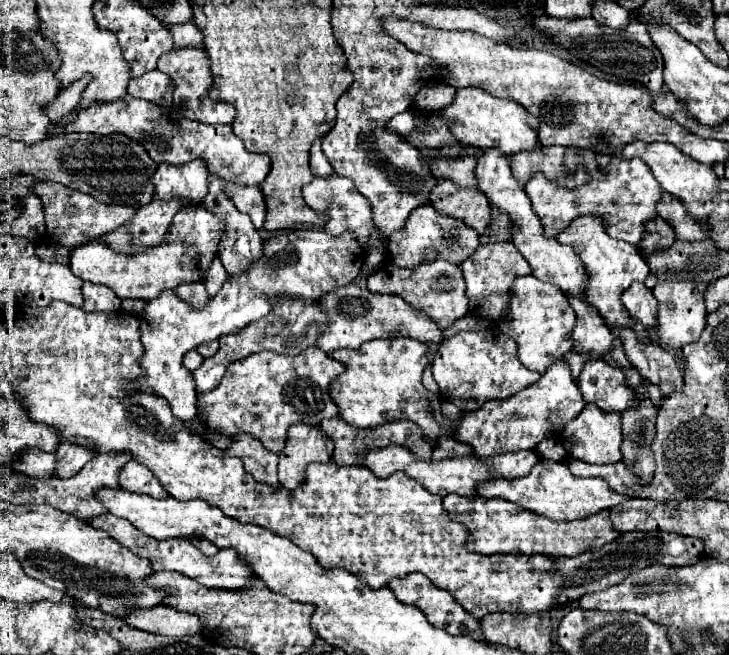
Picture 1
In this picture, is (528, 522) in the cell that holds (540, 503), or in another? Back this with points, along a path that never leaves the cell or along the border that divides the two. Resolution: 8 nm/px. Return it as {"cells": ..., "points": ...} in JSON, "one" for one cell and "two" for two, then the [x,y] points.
{"cells":"two","points":[[480,497],[506,499],[506,501],[523,507],[526,511],[532,511],[532,513],[537,513],[559,522],[584,519],[584,517],[594,514]]}

